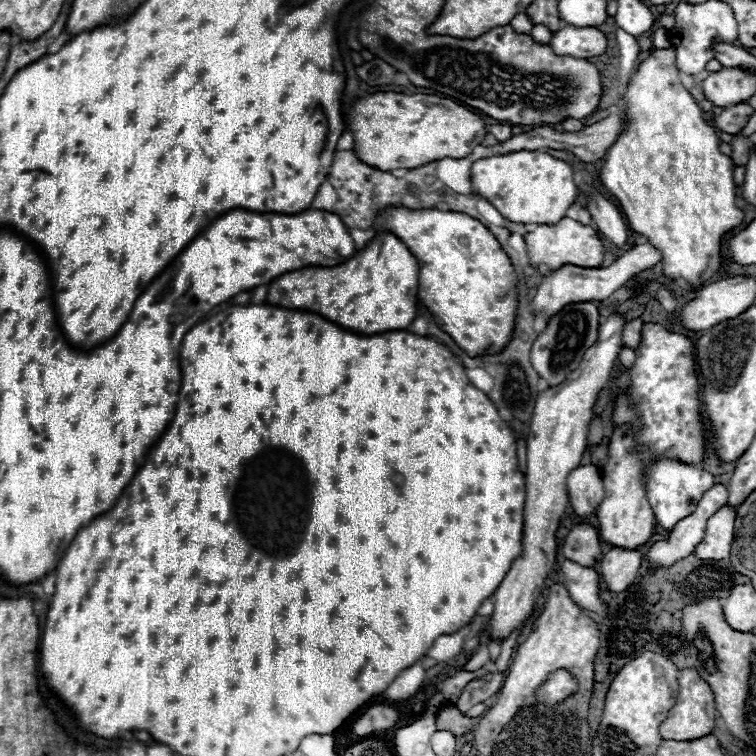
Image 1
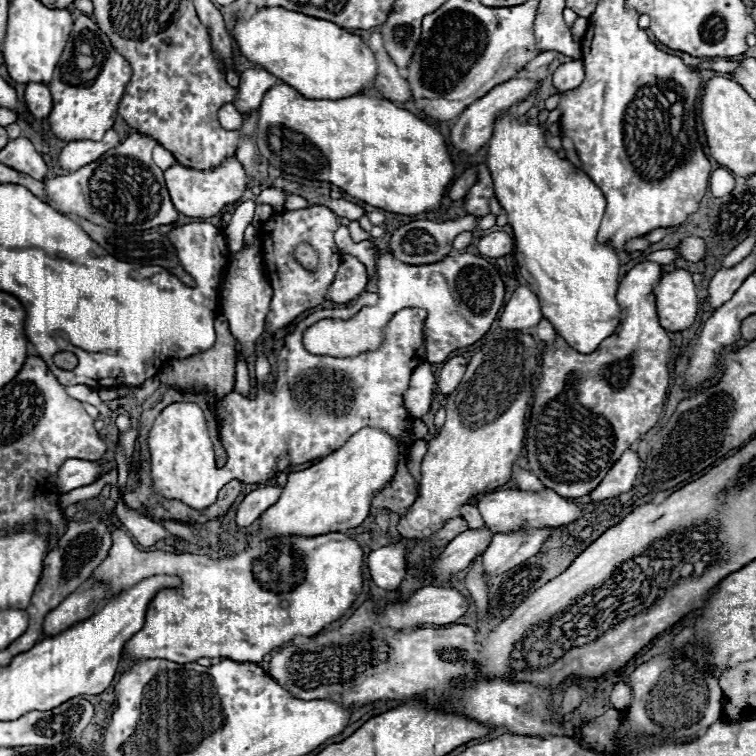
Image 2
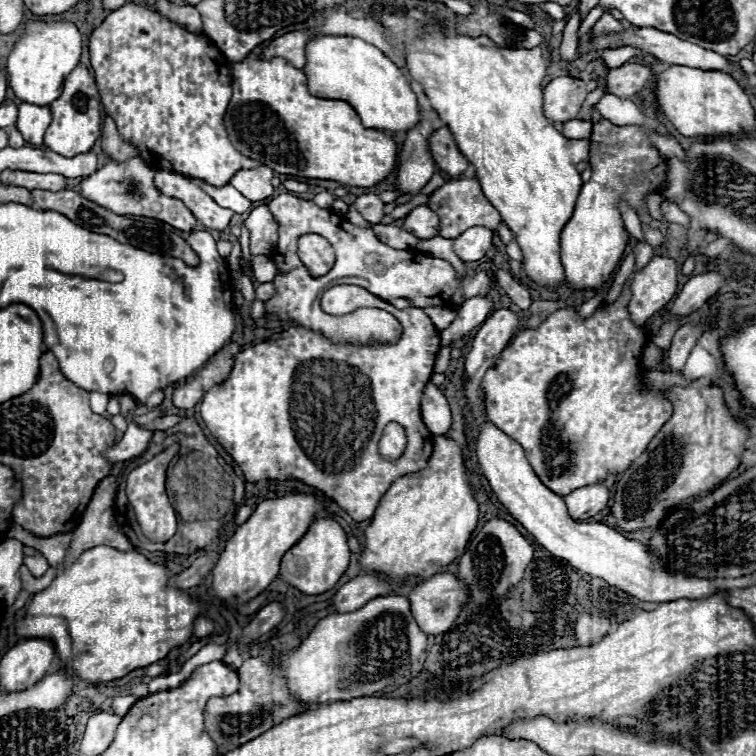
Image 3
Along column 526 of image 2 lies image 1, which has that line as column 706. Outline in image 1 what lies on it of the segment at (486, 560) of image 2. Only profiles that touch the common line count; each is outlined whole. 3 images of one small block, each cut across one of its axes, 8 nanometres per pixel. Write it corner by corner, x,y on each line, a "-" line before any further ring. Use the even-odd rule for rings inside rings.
724,504
714,516
710,516
706,536
694,550
696,556
702,556
702,560
728,558
734,542
734,522
736,522
736,508

